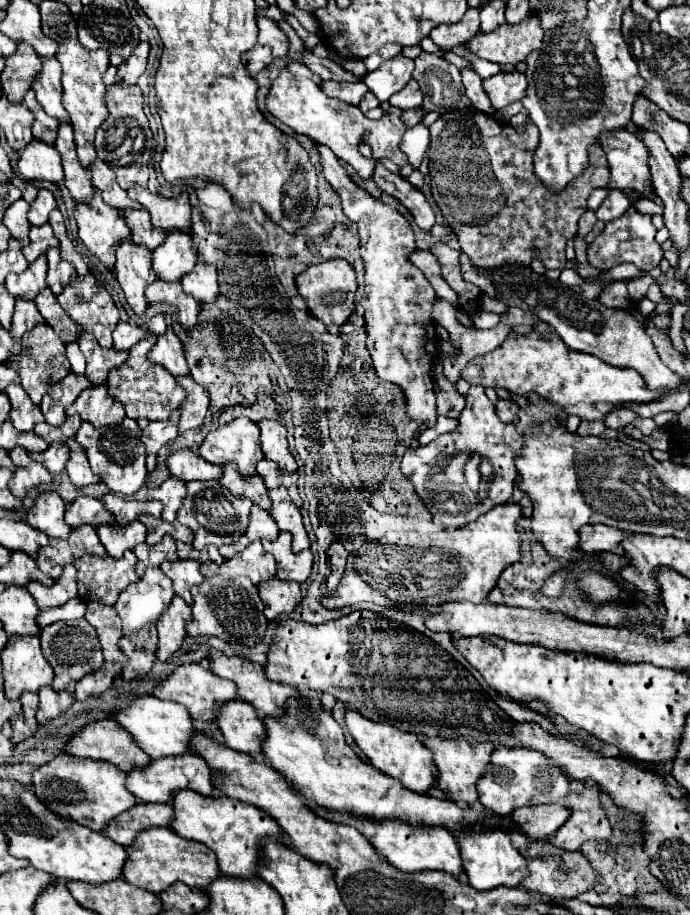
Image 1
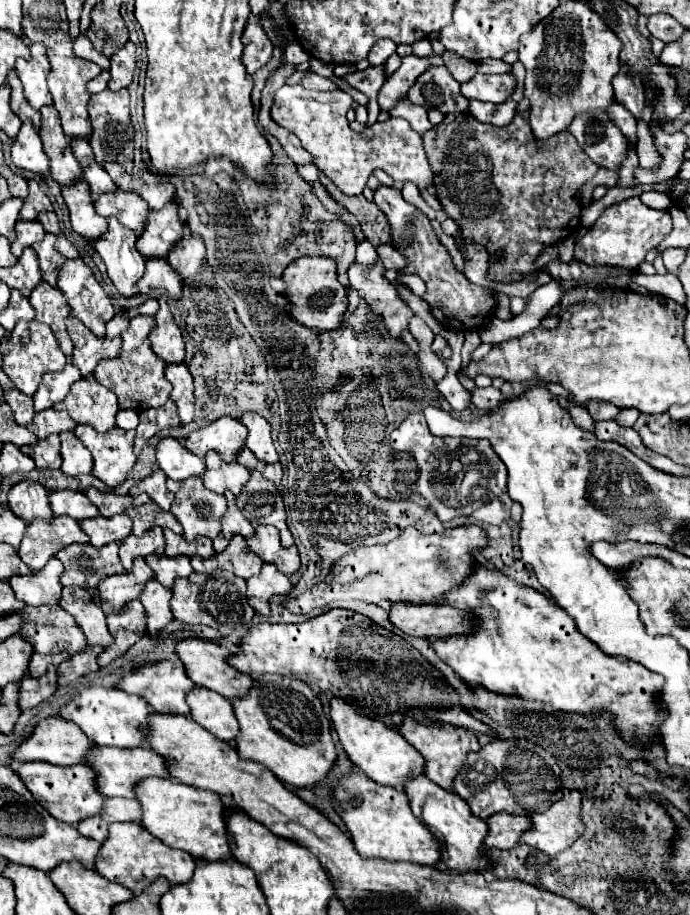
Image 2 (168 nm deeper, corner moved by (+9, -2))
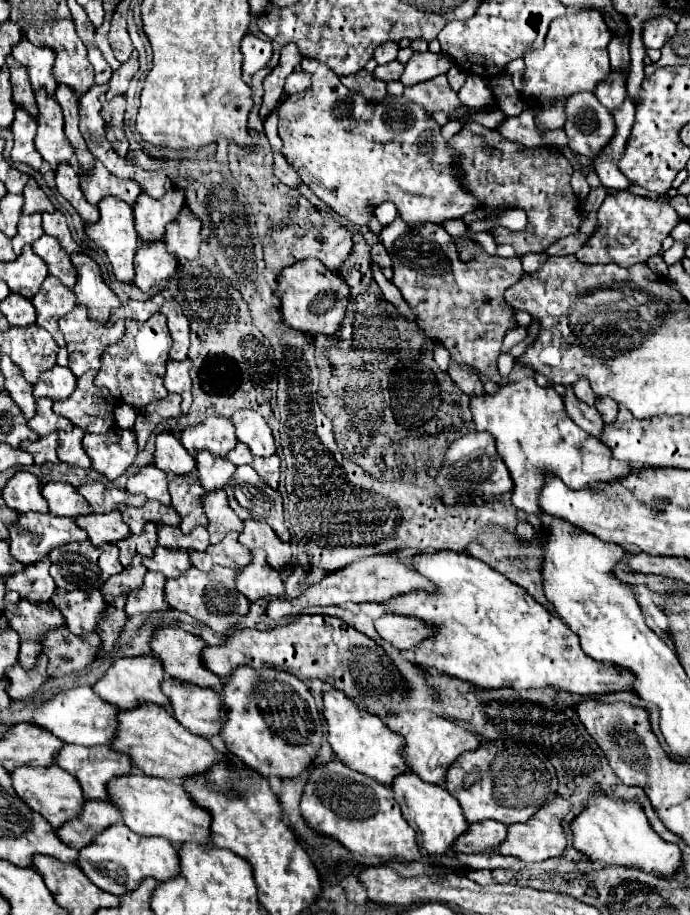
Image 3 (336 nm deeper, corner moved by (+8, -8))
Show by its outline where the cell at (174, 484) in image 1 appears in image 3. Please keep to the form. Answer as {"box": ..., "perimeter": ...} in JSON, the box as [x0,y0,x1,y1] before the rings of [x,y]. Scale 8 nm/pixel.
{"box":[129,466,171,506],"perimeter":[[[145,466],[141,472],[129,478],[129,494],[145,494],[149,500],[159,500],[165,506],[171,506],[171,496],[167,490],[167,474],[155,466]]]}

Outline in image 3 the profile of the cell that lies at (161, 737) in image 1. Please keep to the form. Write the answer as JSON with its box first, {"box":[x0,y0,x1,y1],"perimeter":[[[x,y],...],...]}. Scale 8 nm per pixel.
{"box":[33,686,121,746],"perimeter":[[[79,686],[79,688],[61,692],[55,698],[47,700],[35,712],[33,722],[45,730],[51,730],[59,740],[67,744],[97,746],[97,744],[111,744],[115,740],[117,728],[119,728],[119,712],[121,712],[119,706],[99,698],[99,694],[95,694],[93,688]]]}

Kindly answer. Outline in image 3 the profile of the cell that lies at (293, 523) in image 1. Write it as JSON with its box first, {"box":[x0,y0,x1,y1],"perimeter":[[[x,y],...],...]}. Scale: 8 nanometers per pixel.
{"box":[225,466,291,542],"perimeter":[[[239,466],[229,486],[225,486],[225,492],[229,496],[229,506],[241,520],[263,520],[273,528],[281,542],[289,542],[291,534],[283,522],[281,494],[269,488],[251,466]]]}

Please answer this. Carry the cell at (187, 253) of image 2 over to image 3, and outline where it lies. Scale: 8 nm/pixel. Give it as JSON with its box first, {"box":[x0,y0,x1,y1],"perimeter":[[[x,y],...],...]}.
{"box":[163,206,201,262],"perimeter":[[[185,206],[179,218],[167,226],[163,240],[167,244],[167,252],[173,254],[179,262],[195,260],[201,246],[201,222]]]}

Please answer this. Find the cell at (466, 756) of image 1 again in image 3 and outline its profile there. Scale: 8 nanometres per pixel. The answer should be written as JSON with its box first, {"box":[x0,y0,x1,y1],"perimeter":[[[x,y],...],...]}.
{"box":[385,710,481,784],"perimeter":[[[399,710],[395,714],[387,714],[385,724],[401,734],[405,738],[405,762],[409,764],[411,772],[415,772],[421,780],[429,784],[443,784],[449,766],[467,750],[477,750],[481,742],[469,734],[467,730],[451,724],[449,720],[433,714],[433,712],[409,712],[409,710]]]}

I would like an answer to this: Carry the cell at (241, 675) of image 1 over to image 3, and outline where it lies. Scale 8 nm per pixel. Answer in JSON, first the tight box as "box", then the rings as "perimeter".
{"box":[151,628,223,692],"perimeter":[[[163,628],[155,632],[151,648],[153,654],[163,660],[165,672],[171,678],[221,692],[223,680],[213,674],[201,660],[201,652],[207,648],[207,642],[203,642],[199,636],[179,628]]]}

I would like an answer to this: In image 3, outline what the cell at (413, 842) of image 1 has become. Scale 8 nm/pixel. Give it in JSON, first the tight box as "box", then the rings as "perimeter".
{"box":[301,758,423,862],"perimeter":[[[337,758],[311,772],[301,798],[301,814],[315,832],[337,838],[357,856],[379,860],[399,858],[409,862],[421,860],[423,856],[417,846],[417,834],[403,818],[393,790],[347,768]]]}

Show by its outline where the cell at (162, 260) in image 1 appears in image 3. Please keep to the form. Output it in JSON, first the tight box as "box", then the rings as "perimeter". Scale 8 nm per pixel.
{"box":[133,188,185,244],"perimeter":[[[169,188],[163,198],[147,198],[147,194],[139,196],[139,202],[133,208],[135,214],[135,230],[143,244],[159,242],[165,236],[165,228],[173,222],[183,210],[185,194],[181,188]]]}

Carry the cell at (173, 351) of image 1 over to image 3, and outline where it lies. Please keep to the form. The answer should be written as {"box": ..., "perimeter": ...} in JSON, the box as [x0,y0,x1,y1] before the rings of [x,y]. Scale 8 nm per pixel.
{"box":[161,290,189,360],"perimeter":[[[163,290],[165,304],[161,306],[161,314],[167,316],[169,332],[173,338],[173,346],[169,352],[169,360],[185,360],[189,348],[189,322],[181,310],[181,306],[171,298],[167,290]]]}

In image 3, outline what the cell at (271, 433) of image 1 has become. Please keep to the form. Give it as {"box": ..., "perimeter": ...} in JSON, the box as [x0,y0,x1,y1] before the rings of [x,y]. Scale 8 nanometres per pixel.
{"box":[231,410,275,456],"perimeter":[[[241,410],[231,416],[233,426],[237,428],[237,438],[239,442],[247,444],[253,456],[273,456],[275,454],[275,444],[273,444],[273,434],[265,418],[253,410]]]}

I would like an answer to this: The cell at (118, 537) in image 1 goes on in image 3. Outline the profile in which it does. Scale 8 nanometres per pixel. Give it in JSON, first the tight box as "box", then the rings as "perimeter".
{"box":[75,510,131,546],"perimeter":[[[113,510],[109,514],[79,516],[75,522],[77,522],[79,528],[83,528],[89,534],[89,540],[91,540],[93,546],[115,544],[115,542],[131,536],[129,526],[123,522],[123,518],[117,510]]]}

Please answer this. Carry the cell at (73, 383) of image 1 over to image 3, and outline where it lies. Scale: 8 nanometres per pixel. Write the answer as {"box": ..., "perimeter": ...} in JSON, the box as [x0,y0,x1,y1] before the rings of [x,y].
{"box":[33,366,77,402],"perimeter":[[[53,366],[51,370],[43,372],[39,382],[33,386],[33,396],[35,400],[49,398],[53,402],[65,400],[71,396],[71,392],[77,386],[77,378],[71,374],[69,368],[63,366]]]}

